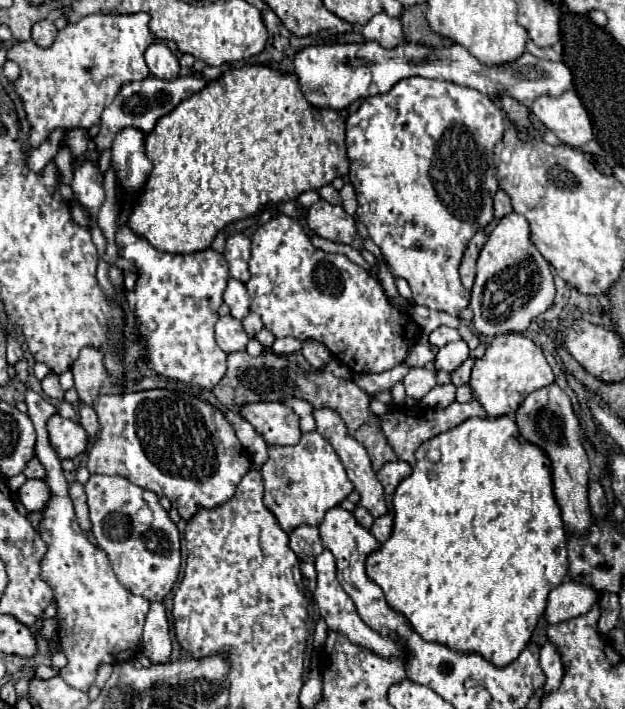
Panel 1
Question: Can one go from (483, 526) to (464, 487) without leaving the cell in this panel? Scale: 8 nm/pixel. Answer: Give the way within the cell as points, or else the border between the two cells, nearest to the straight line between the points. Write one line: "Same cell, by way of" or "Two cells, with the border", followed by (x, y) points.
Same cell, by way of (480, 511)

